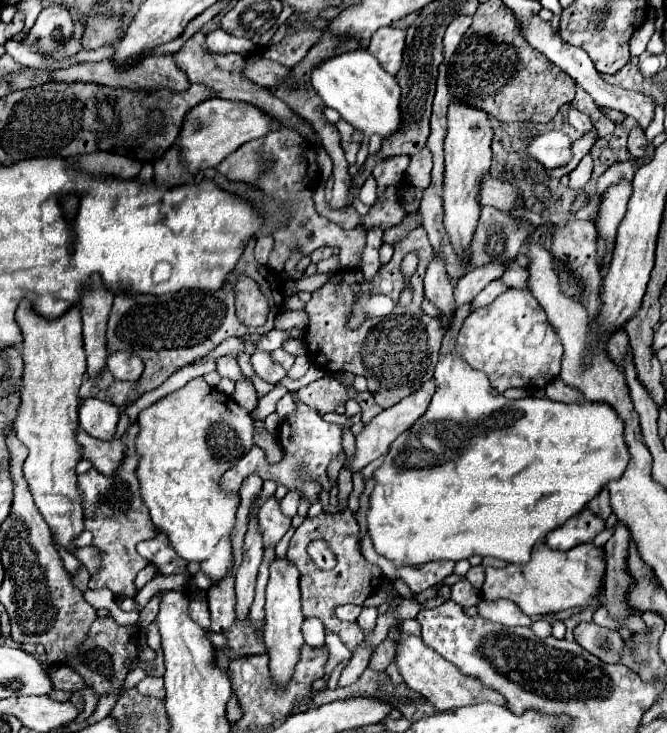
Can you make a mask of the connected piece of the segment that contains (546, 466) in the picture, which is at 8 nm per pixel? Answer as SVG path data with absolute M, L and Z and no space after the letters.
M451 350L447 356L443 356L435 366L435 382L437 390L433 394L433 400L425 412L407 432L403 432L393 444L391 450L385 456L385 462L375 470L375 488L369 498L369 512L367 512L367 530L373 540L375 550L381 556L387 556L399 566L419 566L431 560L463 560L473 554L479 556L493 556L499 560L505 560L509 564L527 564L531 560L531 550L537 542L545 540L545 536L565 524L569 518L577 516L585 506L613 480L619 480L623 476L623 470L629 464L629 448L625 442L625 426L623 420L619 420L617 412L607 406L605 402L555 402L549 398L535 398L527 396L521 400L507 400L503 394L493 392L487 376L479 370L473 370L463 362L459 356L455 356L455 350Z

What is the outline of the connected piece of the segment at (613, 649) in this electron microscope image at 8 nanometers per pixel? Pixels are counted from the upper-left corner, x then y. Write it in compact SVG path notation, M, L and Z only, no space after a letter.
M581 622L573 630L573 636L579 646L583 646L593 656L599 656L599 660L611 662L611 664L619 662L621 648L623 648L623 638L619 632L601 628L593 622Z

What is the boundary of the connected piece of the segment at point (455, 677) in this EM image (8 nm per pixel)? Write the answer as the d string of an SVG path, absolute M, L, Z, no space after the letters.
M399 634L399 640L395 642L395 664L399 668L399 674L403 676L405 684L425 696L437 710L453 710L469 704L479 704L479 702L495 702L499 706L505 706L503 696L499 692L491 690L485 686L479 678L465 676L455 664L449 660L441 658L437 652L433 652L419 636L403 636Z

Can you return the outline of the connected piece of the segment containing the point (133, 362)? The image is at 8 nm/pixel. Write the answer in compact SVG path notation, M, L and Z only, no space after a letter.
M123 350L123 352L109 354L107 368L115 376L115 380L139 380L145 366L143 360L139 360L139 356Z

